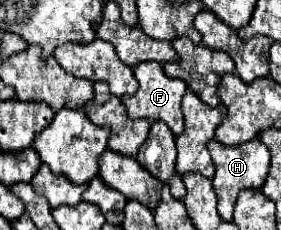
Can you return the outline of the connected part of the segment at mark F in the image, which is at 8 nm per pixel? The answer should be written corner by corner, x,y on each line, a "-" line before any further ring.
143,61
139,65
135,65
133,69
135,79
139,81
139,89
135,95
131,97
123,97
121,101
127,107
127,115
133,117
147,117
151,121
165,121
169,125
169,129
173,131
175,137
179,137
183,133
183,113
181,113
181,99
187,91
187,83
183,79
171,79
165,75
163,65
157,61

